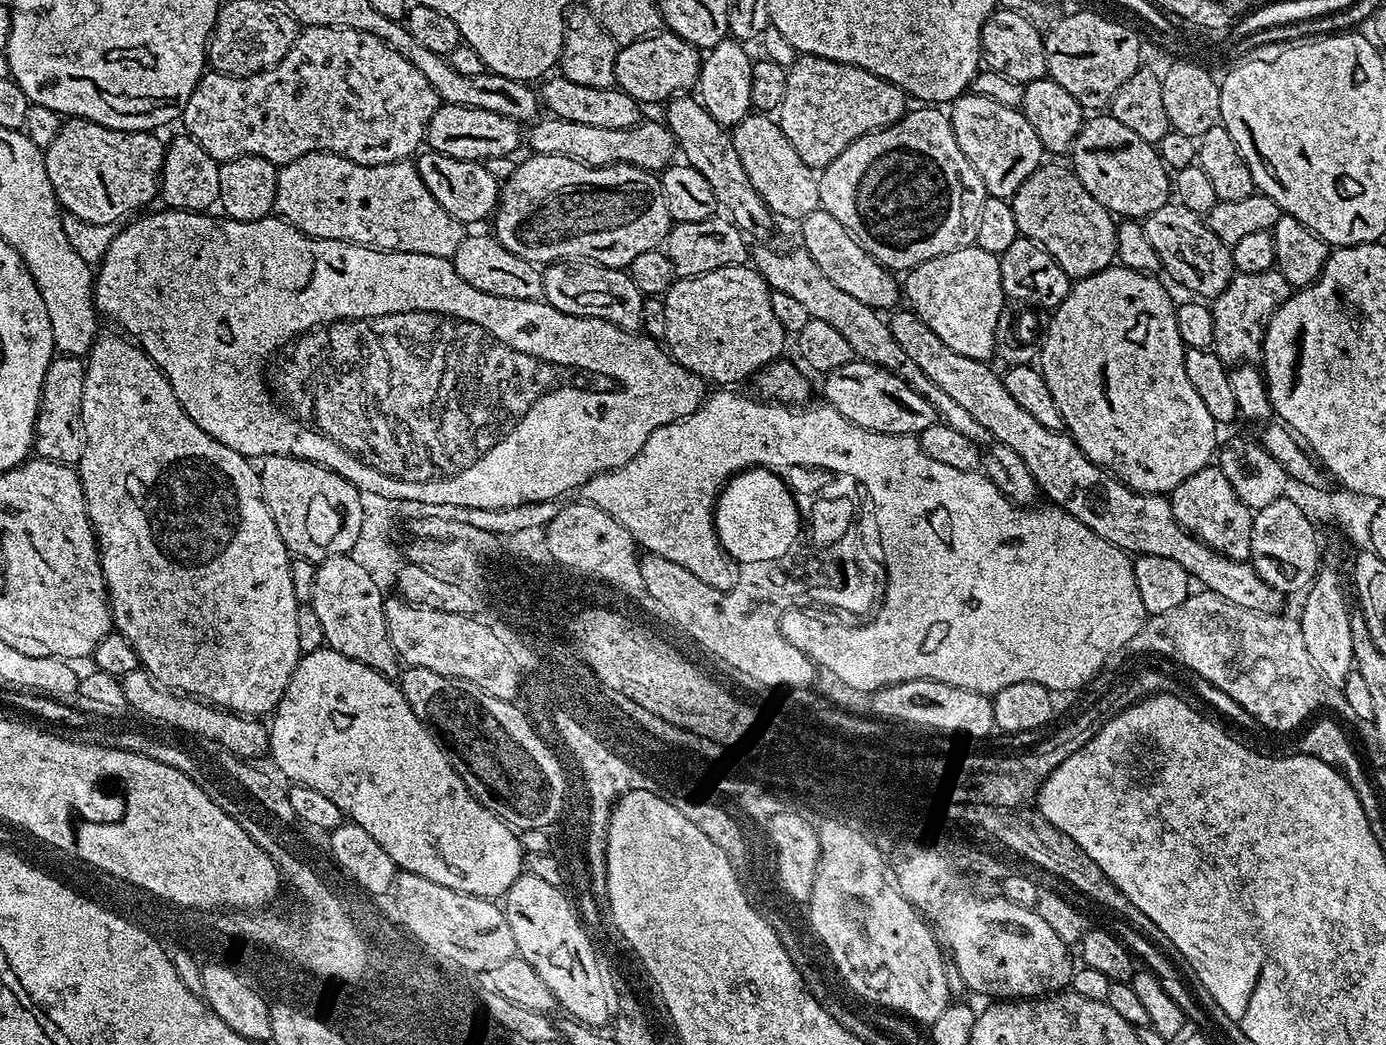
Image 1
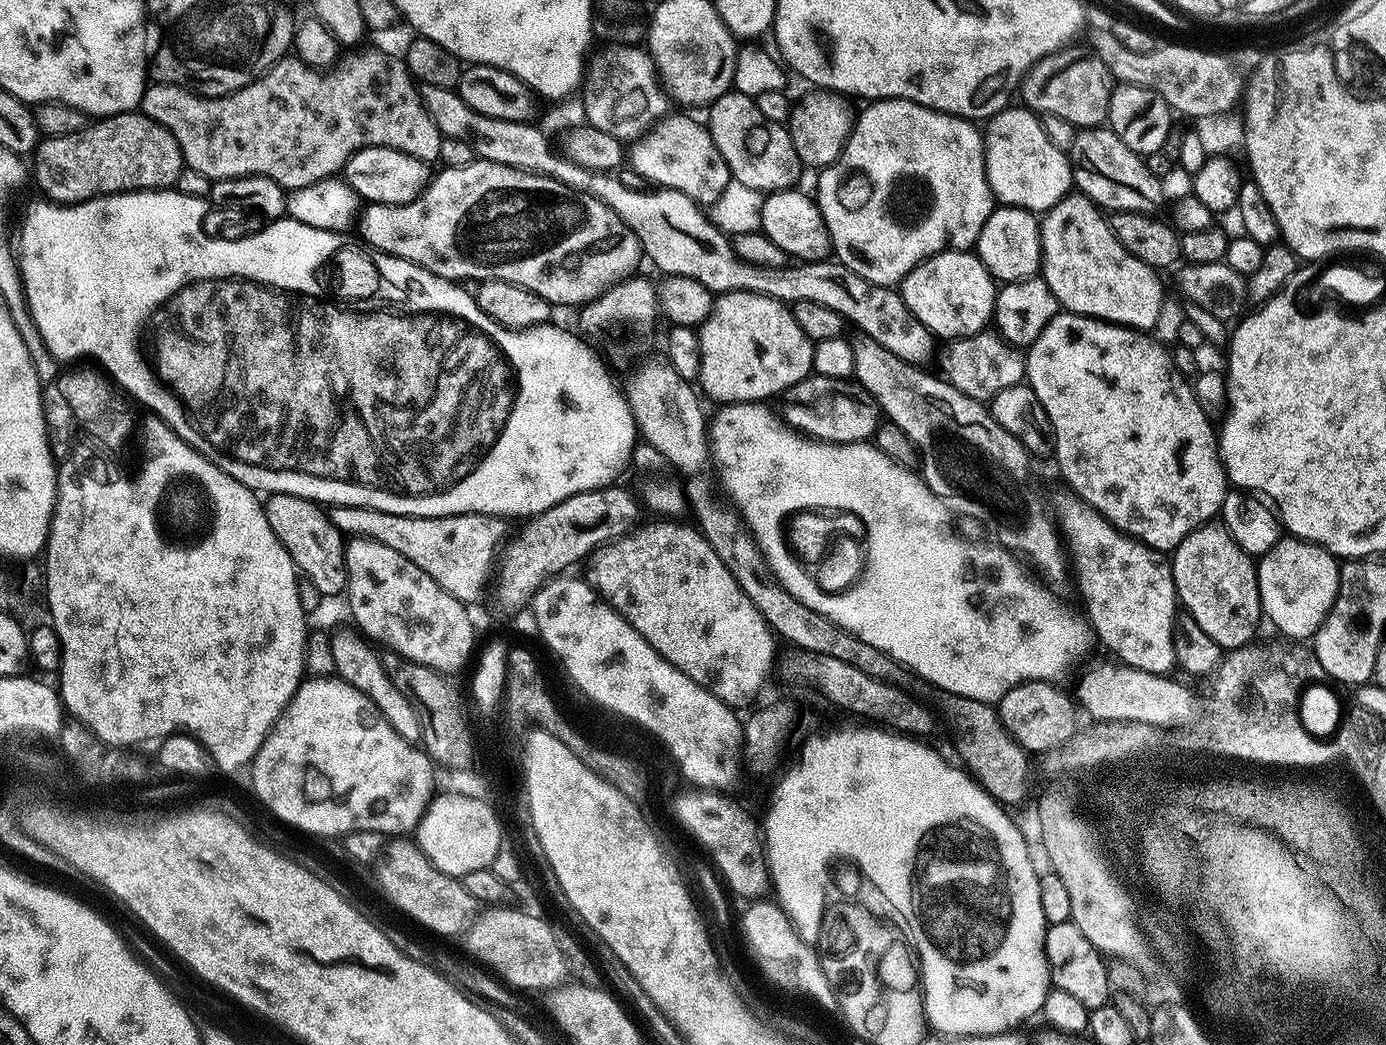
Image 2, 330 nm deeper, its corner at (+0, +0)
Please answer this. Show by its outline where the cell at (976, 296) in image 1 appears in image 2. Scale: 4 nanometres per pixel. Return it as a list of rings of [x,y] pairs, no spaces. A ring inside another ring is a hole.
[[[945,250],[937,252],[935,256],[929,256],[921,264],[909,267],[903,273],[899,281],[898,295],[912,313],[915,323],[924,325],[933,337],[948,336],[944,338],[963,338],[965,336],[975,336],[976,333],[985,331],[987,322],[990,320],[990,292],[988,287],[994,284],[994,277],[989,274],[988,268],[975,251],[952,252]]]

